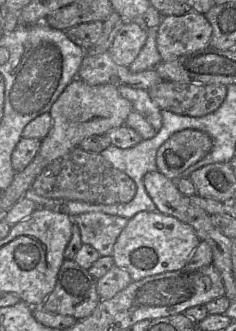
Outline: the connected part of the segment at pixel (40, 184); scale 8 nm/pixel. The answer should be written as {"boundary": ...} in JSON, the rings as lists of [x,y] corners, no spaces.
{"boundary":[[[78,146],[48,164],[36,177],[32,189],[46,198],[112,205],[131,201],[135,196],[136,185],[100,153],[88,152]]]}

